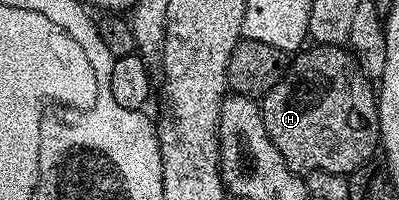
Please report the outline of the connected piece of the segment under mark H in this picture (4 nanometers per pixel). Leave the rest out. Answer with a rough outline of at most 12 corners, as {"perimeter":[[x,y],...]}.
{"perimeter":[[345,46],[295,54],[261,97],[288,169],[349,176],[380,147]]}

